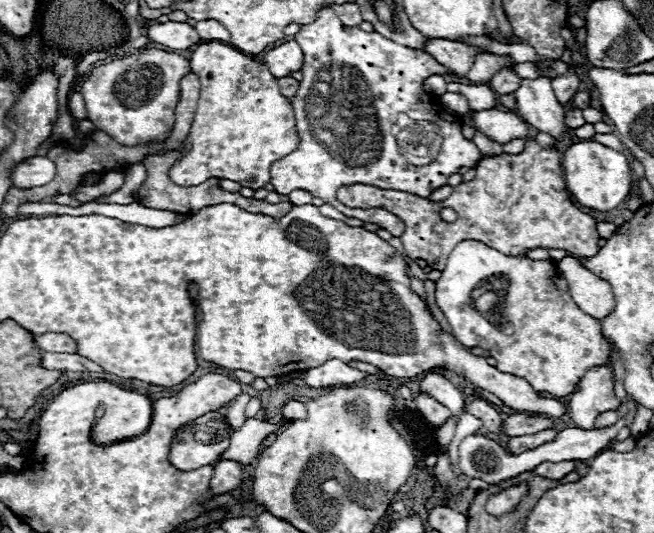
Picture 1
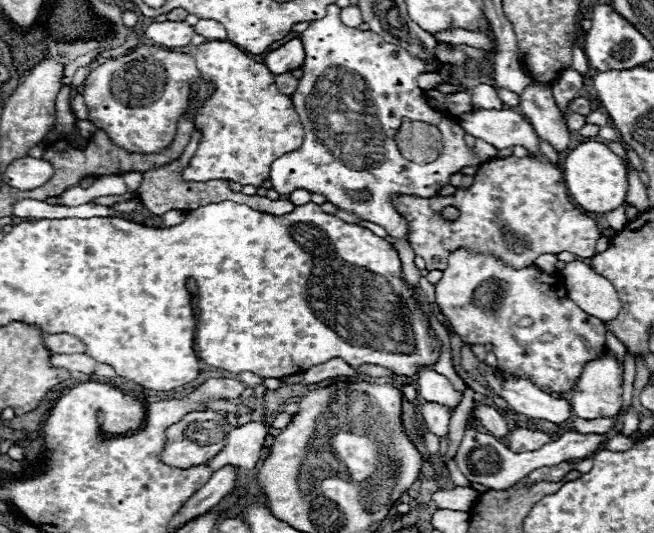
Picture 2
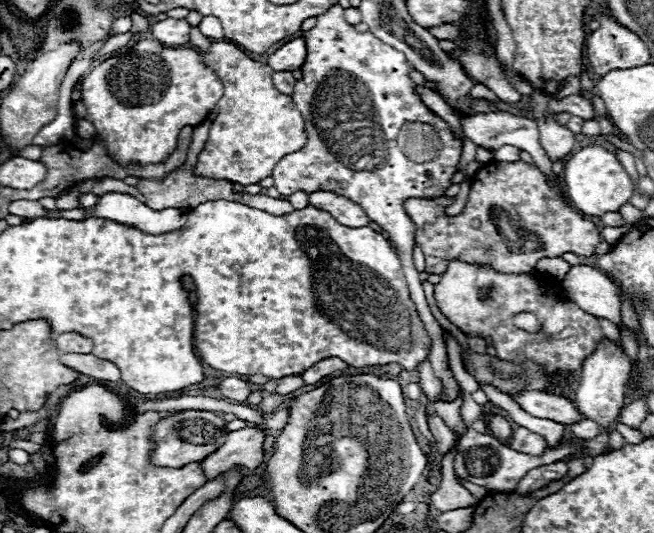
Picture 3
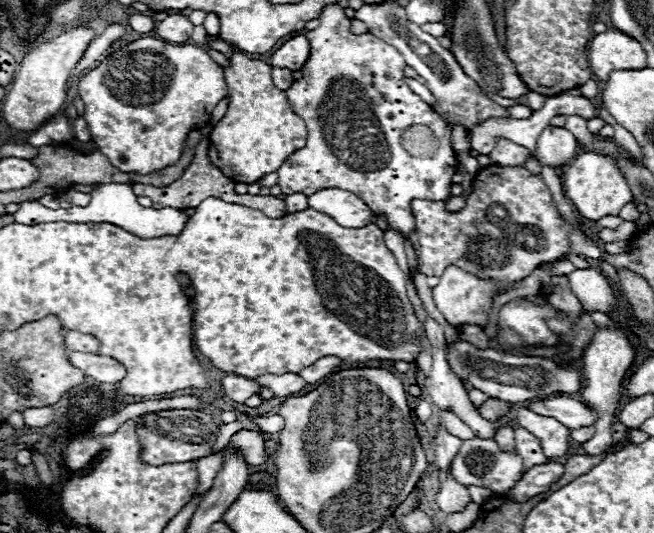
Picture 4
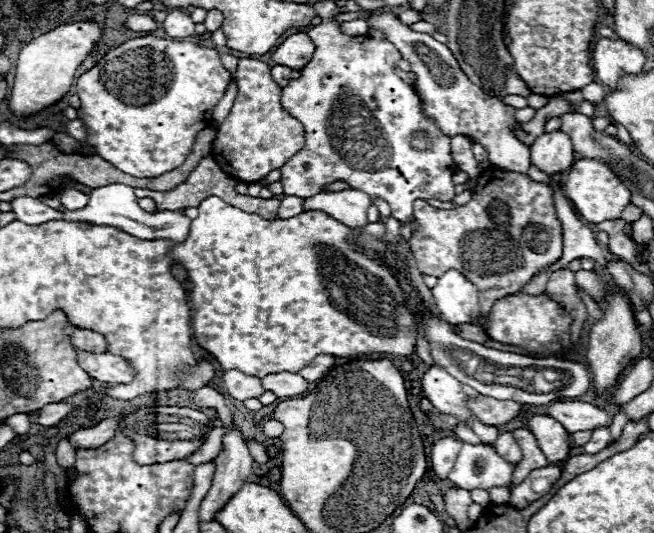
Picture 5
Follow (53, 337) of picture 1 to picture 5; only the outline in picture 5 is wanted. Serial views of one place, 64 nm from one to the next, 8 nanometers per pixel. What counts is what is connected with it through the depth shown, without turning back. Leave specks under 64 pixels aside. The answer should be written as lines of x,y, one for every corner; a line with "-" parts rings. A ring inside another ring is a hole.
76,328
76,332
72,334
72,346
76,350
86,350
86,352
104,352
106,350
106,340
98,332

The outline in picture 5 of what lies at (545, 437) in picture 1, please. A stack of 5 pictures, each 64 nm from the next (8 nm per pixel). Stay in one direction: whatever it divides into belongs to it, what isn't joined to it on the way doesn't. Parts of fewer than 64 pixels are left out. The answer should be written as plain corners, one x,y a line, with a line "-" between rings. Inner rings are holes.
518,428
518,430
514,430
514,438
522,450
522,460
517,465
512,478
512,484
516,485
522,482
534,468
546,466
548,460
542,454
542,450
538,448
538,442
530,430

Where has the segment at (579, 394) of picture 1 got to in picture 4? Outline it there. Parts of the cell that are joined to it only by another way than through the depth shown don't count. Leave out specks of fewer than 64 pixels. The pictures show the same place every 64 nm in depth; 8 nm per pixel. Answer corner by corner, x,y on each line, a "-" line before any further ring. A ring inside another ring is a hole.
618,322
616,330
600,328
596,332
594,340
592,340
592,346
584,352
584,358
582,358
584,360
584,368
582,368
584,388
582,388
580,396
582,396
582,402
598,414
594,438
582,444
582,448
590,456
598,456
600,452
606,452
614,444
612,436
610,436
610,426
614,424
614,416
616,416
620,400
622,400
622,382
624,382
624,376
626,376
628,368
634,362
634,356
636,356
636,352
630,348
630,344
628,344
628,340
622,332
620,322

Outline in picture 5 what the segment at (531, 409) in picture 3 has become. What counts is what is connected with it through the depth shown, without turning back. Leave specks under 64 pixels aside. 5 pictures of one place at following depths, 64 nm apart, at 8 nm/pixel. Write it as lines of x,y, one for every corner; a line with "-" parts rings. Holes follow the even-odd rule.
554,400
546,406
546,414
556,418
570,434
580,430
594,430
602,424
612,424
612,416
608,412
580,400

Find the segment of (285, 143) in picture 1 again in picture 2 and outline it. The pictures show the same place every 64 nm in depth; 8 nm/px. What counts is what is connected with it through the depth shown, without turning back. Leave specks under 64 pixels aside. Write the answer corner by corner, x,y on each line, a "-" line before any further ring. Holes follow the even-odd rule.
227,40
204,42
197,47
194,58
200,76
214,84
214,92
204,102
200,112
196,114
194,128
198,128
202,132
202,140
198,144
196,154
188,162
188,168
182,170
182,180
188,180
188,182
232,180
242,186
250,184
250,186
260,188
264,184
264,180
268,180
270,164
276,158
280,158
292,150
298,150
304,140
304,130
302,130
302,124
298,120
298,114
296,114
296,108
294,108
290,96
278,92
274,74
264,64
248,58
240,48
236,48

